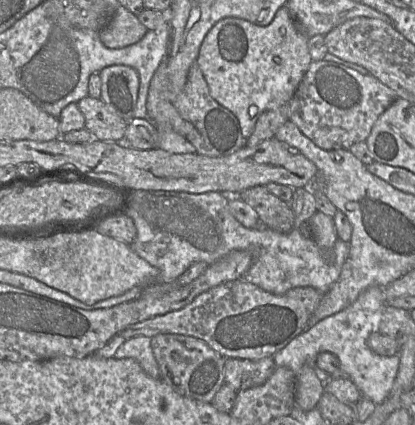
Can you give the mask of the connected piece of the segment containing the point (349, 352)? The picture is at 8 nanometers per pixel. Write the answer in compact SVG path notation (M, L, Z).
M377 285L368 287L353 303L304 330L284 348L277 351L272 356L275 368L287 367L297 376L301 368L308 365L325 385L334 377L317 366L316 358L321 352L330 352L339 359L342 373L354 382L361 397L370 399L376 405L382 403L393 387L399 368L399 356L398 354L381 356L374 353L368 347L367 339L370 333L378 331L382 312L386 305L384 288Z

